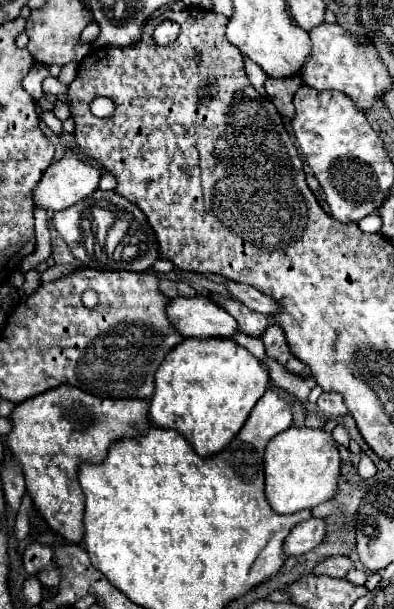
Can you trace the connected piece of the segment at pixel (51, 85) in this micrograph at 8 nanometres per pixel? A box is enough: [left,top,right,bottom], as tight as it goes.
[42,76,68,96]

